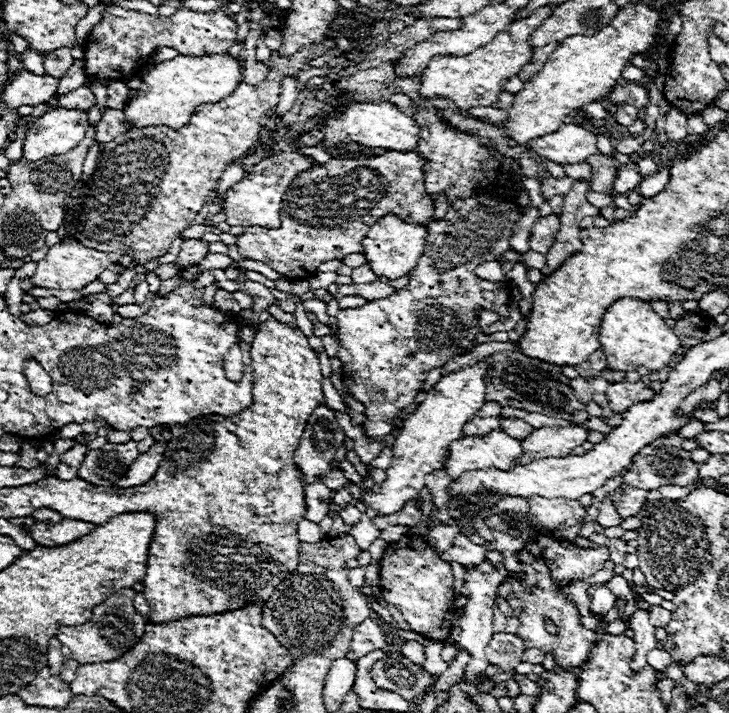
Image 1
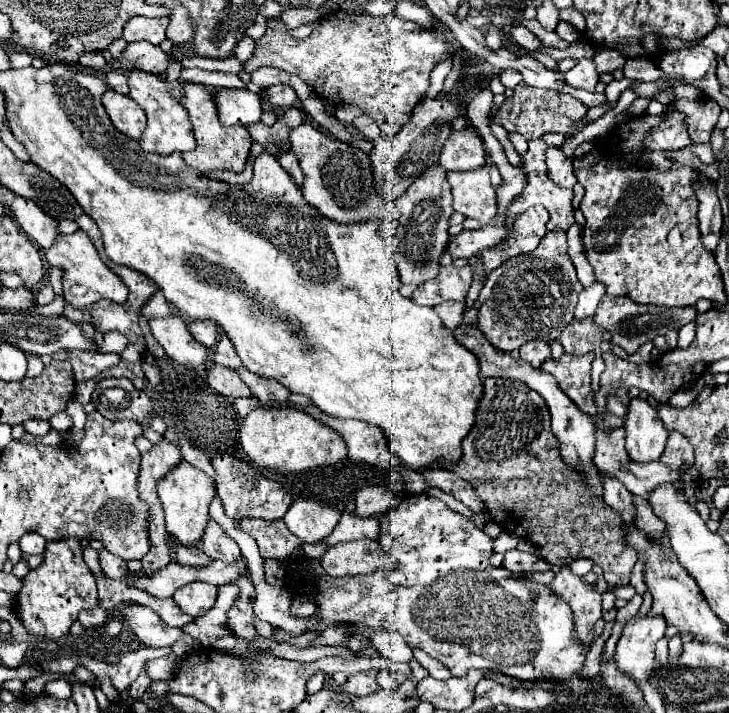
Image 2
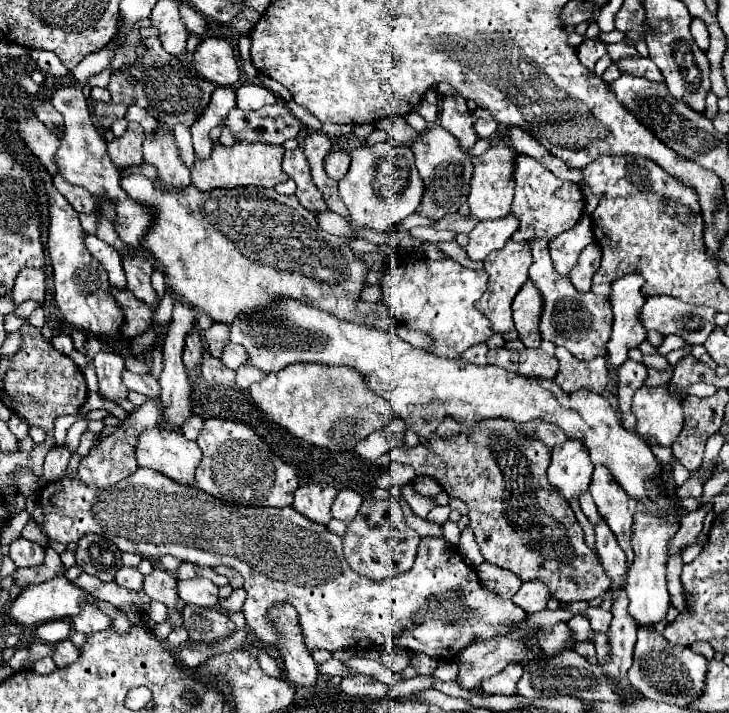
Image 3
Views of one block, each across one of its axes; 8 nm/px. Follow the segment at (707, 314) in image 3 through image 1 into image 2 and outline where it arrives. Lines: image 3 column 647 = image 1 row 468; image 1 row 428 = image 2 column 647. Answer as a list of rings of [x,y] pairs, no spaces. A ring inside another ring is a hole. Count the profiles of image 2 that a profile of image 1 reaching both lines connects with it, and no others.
[[[602,296],[594,314],[594,322],[606,328],[612,334],[612,342],[624,348],[628,354],[636,354],[636,350],[642,344],[654,340],[656,336],[664,336],[668,330],[680,330],[684,324],[694,322],[694,318],[696,318],[696,306],[682,306],[682,308],[642,306],[634,304],[626,296]]]

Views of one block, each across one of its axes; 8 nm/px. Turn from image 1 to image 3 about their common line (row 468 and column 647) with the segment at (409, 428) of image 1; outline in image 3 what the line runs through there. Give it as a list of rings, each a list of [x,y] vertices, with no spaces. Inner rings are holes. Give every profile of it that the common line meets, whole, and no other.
[[[664,386],[640,388],[632,400],[632,412],[638,418],[638,436],[654,438],[662,446],[670,446],[682,430],[682,402]]]

